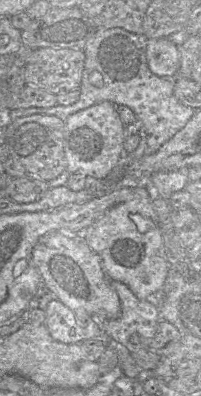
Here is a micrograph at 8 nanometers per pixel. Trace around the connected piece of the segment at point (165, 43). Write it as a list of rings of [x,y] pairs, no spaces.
[[[168,38],[148,39],[146,58],[150,70],[159,77],[175,78],[180,68],[179,47]]]

